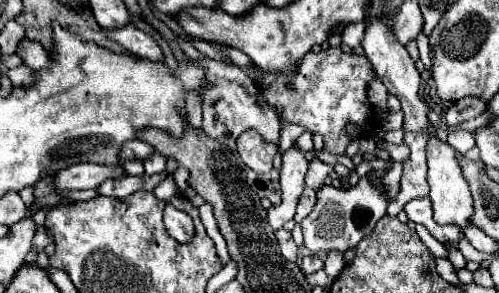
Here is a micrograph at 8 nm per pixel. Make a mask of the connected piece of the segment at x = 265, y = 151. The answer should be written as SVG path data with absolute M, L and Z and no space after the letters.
M247 130L237 138L237 150L241 160L259 174L273 170L273 156L277 154L277 146L265 142L255 130Z

